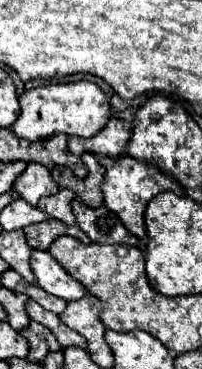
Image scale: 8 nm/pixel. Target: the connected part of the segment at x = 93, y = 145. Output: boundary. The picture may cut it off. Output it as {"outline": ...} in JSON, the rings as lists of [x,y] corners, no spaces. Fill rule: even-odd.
{"outline":[[[111,118],[105,124],[105,128],[91,138],[81,140],[77,136],[71,136],[67,142],[67,148],[71,154],[77,154],[77,156],[81,156],[83,152],[89,152],[89,154],[117,158],[125,152],[129,138],[131,138],[131,124],[119,118]]]}

